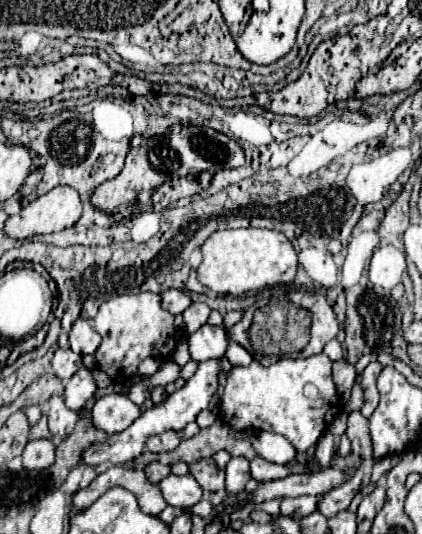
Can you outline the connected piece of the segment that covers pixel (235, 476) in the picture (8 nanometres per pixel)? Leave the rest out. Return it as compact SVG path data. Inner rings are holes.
M230 458L226 464L226 492L240 494L250 478L250 462L246 458Z

